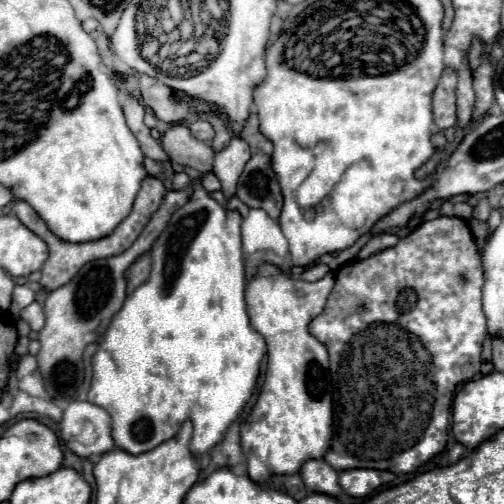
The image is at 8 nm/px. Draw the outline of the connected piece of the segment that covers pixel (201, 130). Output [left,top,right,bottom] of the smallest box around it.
[190,120,214,142]

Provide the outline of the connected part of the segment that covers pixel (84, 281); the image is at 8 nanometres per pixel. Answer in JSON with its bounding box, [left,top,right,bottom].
[36,184,192,398]

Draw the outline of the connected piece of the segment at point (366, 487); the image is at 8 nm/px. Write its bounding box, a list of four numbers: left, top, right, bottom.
[340,468,394,498]

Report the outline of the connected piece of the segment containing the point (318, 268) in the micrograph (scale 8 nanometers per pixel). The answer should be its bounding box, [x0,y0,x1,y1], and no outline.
[302,264,330,282]

